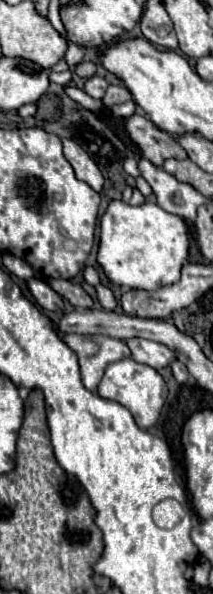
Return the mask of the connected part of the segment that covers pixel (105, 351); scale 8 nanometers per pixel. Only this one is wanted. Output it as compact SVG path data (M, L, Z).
M65 334L63 342L77 354L83 386L91 392L97 390L101 376L111 362L131 356L131 350L125 344L125 340L117 340L109 336Z

